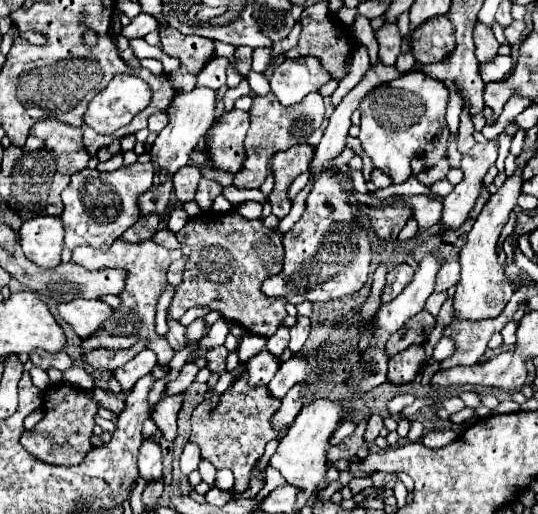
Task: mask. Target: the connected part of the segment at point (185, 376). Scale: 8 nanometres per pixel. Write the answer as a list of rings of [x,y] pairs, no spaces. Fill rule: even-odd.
[[[198,356],[194,362],[188,362],[188,364],[180,370],[178,378],[166,384],[162,396],[170,396],[170,394],[180,394],[180,392],[184,392],[184,390],[194,382],[198,370],[204,368],[204,366],[206,366],[206,358],[204,358],[204,356]]]

